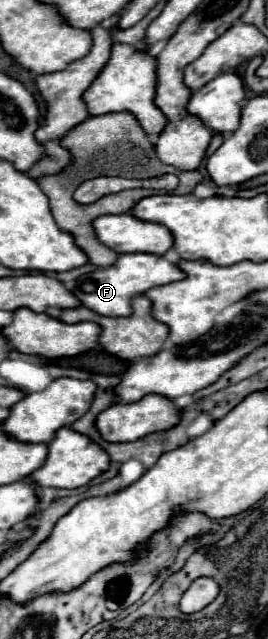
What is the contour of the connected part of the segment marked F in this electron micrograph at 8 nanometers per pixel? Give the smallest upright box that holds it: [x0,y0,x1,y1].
[67,253,185,317]

